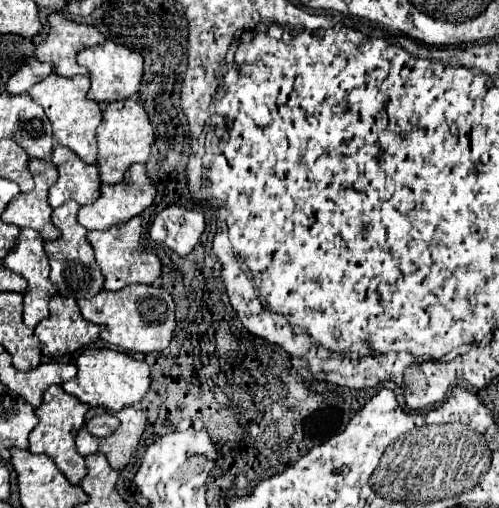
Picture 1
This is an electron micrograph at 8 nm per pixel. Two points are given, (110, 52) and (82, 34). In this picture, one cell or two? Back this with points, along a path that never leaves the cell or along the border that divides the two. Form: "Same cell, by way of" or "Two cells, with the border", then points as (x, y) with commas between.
Two cells, with the border (89, 76), (88, 69), (76, 61), (77, 54), (82, 49), (92, 48), (103, 43), (105, 40)

